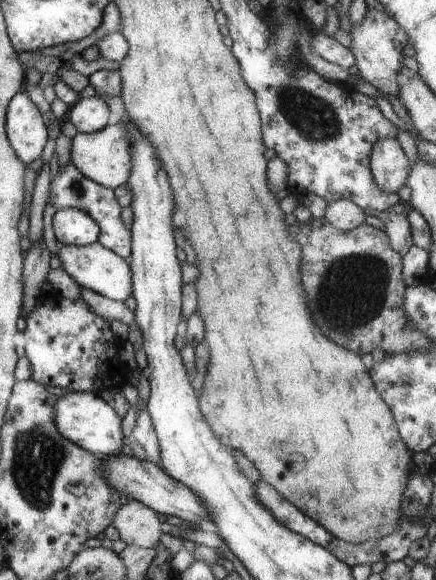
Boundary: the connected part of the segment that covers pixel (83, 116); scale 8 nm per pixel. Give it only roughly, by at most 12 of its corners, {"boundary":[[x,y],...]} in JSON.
{"boundary":[[100,97],[80,98],[67,114],[78,133],[107,126]]}

